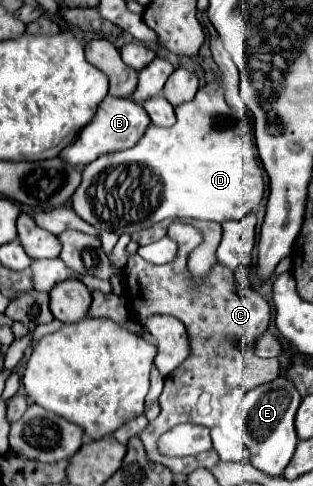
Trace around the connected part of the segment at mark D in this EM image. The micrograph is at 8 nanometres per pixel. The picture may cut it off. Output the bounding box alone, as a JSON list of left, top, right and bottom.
[72,84,266,234]

